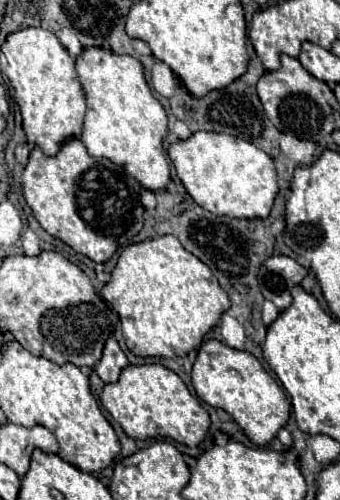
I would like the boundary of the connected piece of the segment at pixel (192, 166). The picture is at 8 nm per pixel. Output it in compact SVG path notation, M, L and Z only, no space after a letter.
M197 131L189 139L173 143L167 153L187 193L195 199L197 205L201 205L203 209L209 209L209 213L221 213L221 215L237 217L237 219L267 219L269 217L273 199L277 195L277 171L271 157L263 153L261 149L257 149L255 145L251 145L249 141L237 139L227 133Z

